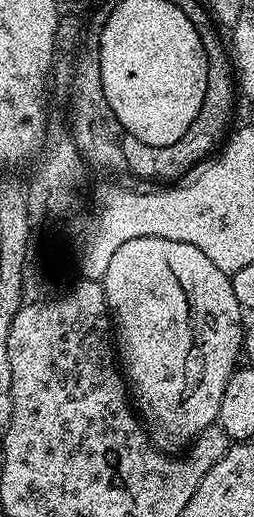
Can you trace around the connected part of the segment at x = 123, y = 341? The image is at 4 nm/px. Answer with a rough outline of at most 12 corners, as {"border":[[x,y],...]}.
{"border":[[162,237],[102,280],[114,351],[161,451],[219,420],[216,271]]}

